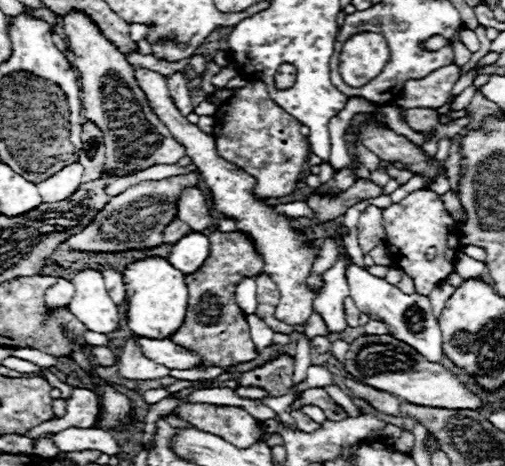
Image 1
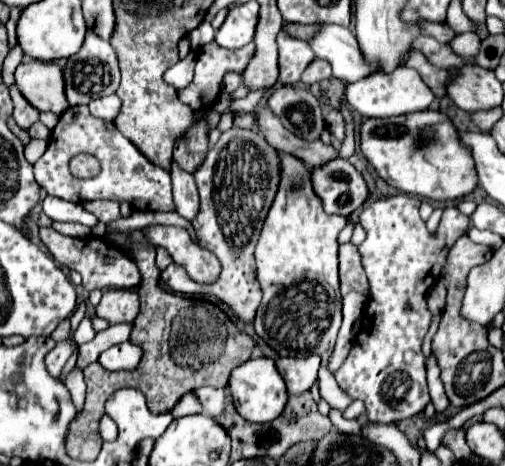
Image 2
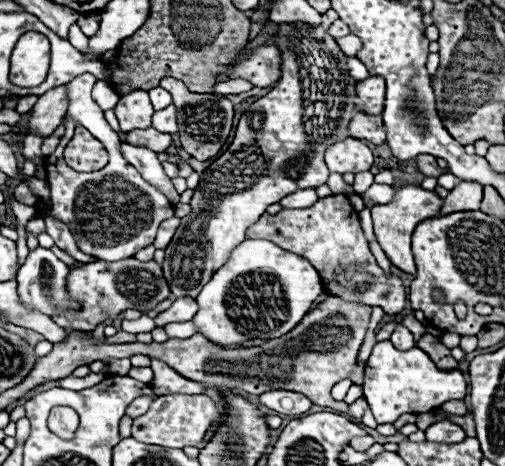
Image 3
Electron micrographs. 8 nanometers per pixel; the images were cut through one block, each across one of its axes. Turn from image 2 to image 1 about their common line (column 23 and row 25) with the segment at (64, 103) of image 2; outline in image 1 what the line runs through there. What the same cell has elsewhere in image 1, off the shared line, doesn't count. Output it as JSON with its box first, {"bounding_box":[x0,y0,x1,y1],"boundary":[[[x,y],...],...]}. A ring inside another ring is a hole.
{"bounding_box":[64,12,184,176],"boundary":[[[74,12],[64,16],[64,34],[68,42],[68,50],[74,54],[72,66],[80,72],[80,88],[82,88],[82,104],[84,104],[84,118],[94,122],[102,130],[104,146],[106,146],[106,162],[102,172],[114,172],[116,176],[124,176],[136,170],[146,170],[156,164],[176,164],[184,156],[184,148],[172,138],[168,128],[156,118],[152,112],[146,94],[140,90],[136,78],[134,78],[134,68],[126,62],[124,54],[110,42],[106,40],[96,24],[84,16],[82,12]]]}

